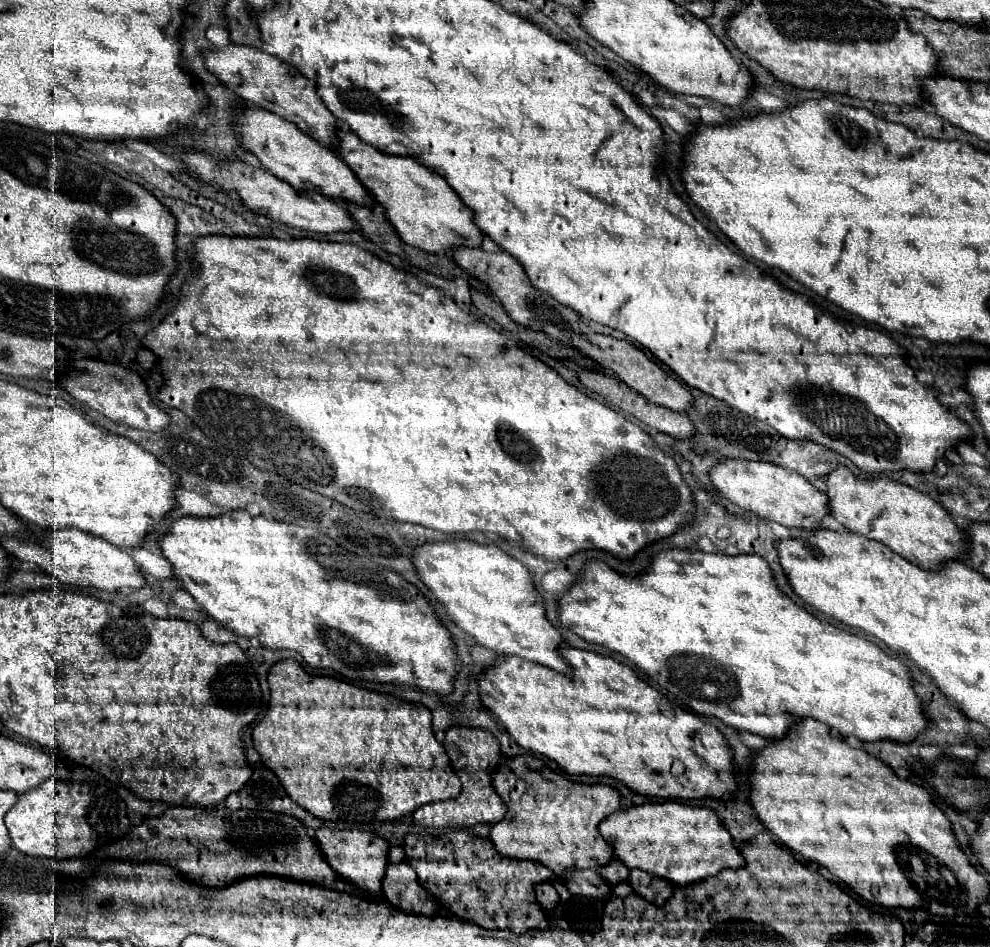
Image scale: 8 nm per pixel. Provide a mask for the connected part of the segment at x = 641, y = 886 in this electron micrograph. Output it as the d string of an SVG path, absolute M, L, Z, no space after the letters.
M630 870L630 880L634 886L634 892L642 898L646 898L648 902L662 906L672 894L674 894L674 884L670 884L668 880L662 880L658 876L652 876L644 870Z

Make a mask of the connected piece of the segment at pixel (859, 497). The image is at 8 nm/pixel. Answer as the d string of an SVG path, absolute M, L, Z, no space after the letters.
M846 466L824 476L830 514L850 532L882 542L920 568L938 568L942 560L964 558L966 536L950 520L950 514L928 494L890 478L860 480Z

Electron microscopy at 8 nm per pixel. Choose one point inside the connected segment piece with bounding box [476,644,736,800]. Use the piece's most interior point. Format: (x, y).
(598, 718)

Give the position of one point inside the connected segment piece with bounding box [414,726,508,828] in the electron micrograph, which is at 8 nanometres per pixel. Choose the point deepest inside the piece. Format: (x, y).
(475, 753)

